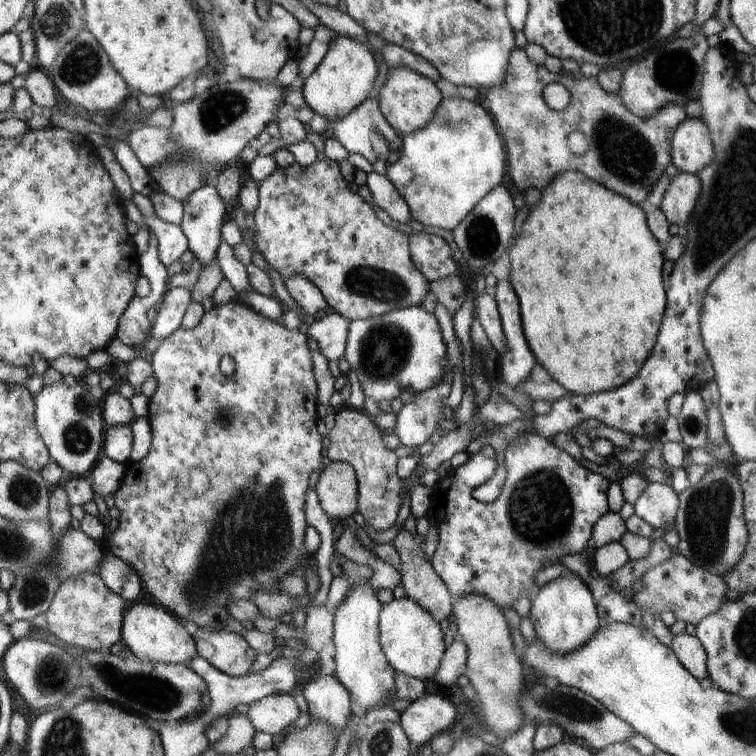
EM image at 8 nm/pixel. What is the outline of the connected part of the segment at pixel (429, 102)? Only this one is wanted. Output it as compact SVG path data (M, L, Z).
M406 67L389 70L387 80L376 99L379 102L380 112L384 115L387 123L401 137L424 128L432 120L442 102L440 90L436 87L435 82Z

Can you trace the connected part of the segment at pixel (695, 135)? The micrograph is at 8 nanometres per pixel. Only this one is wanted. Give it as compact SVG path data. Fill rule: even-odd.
M687 118L677 126L671 142L673 170L699 173L715 159L715 144L702 119Z

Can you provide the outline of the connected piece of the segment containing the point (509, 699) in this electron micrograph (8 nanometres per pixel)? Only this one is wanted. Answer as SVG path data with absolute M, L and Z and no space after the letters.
M464 595L453 603L452 615L458 625L458 637L467 648L466 676L482 701L482 712L487 724L502 742L514 734L523 722L519 696L524 680L520 658L514 653L510 628L504 619L504 610L482 595Z

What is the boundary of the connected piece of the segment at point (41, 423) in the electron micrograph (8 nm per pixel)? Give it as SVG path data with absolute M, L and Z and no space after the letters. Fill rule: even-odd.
M64 382L53 386L43 386L40 393L33 399L34 414L38 432L48 449L52 460L58 463L70 476L87 477L100 459L106 422L103 420L101 401L90 394L85 384L78 382L75 387L69 387Z

